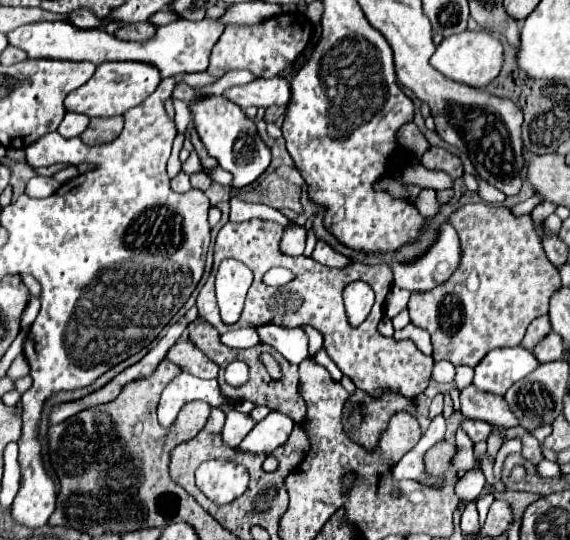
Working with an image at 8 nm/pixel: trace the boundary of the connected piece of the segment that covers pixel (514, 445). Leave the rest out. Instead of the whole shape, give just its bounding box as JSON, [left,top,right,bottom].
[493,439,521,481]

